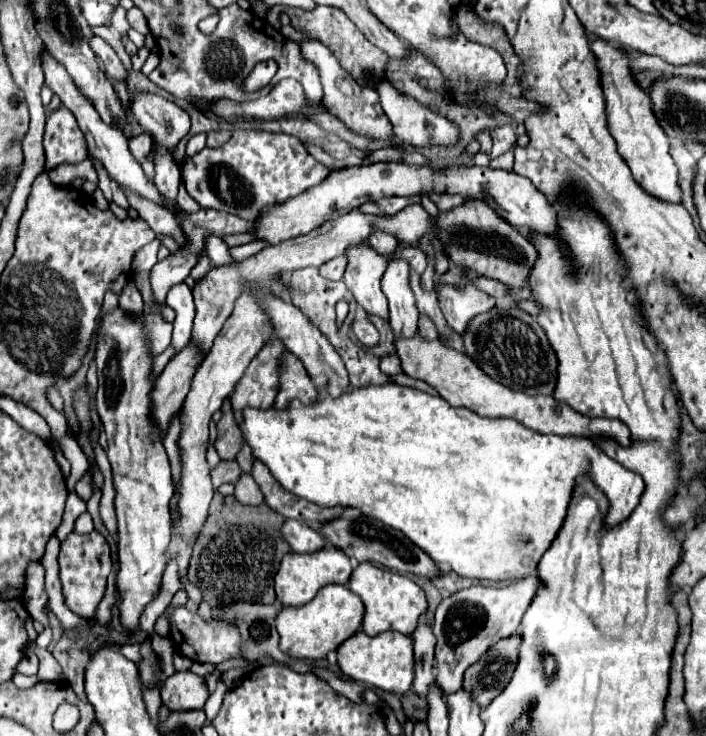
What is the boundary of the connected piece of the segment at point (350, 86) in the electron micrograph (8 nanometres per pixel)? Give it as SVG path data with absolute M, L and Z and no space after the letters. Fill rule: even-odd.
M304 41L302 49L304 49L304 57L312 57L312 61L316 61L316 67L320 71L322 85L324 85L324 101L328 101L332 115L340 117L340 121L344 121L350 129L356 129L356 133L364 133L366 137L394 137L392 125L384 115L378 93L374 89L370 89L368 85L362 85L346 69L342 69L334 53L320 41Z

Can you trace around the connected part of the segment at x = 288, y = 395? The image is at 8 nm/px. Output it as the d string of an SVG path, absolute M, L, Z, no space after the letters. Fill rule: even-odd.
M292 353L282 357L282 377L280 377L280 393L274 405L284 405L284 401L292 401L292 397L300 401L312 401L316 397L316 387L310 381L304 365Z

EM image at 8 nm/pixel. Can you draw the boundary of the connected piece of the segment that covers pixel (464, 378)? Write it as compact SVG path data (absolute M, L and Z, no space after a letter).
M416 333L410 339L396 337L394 339L396 355L402 361L404 373L408 373L414 379L422 379L430 383L440 397L444 397L452 407L466 407L482 417L510 417L526 425L528 429L534 429L538 433L554 433L554 435L580 435L580 437L592 437L592 435L608 435L614 437L620 445L630 443L630 433L624 423L616 419L592 419L586 417L574 409L570 409L564 403L554 401L550 395L536 395L530 397L520 391L512 391L498 381L490 379L466 353L460 353L452 347L446 347L436 341L426 341L420 333Z

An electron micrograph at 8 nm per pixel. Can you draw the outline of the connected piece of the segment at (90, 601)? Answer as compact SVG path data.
M70 493L67 496L62 521L60 523L60 529L56 531L56 537L60 539L62 547L60 547L60 557L58 557L58 563L60 563L60 581L62 581L62 589L64 589L64 597L66 597L66 605L70 611L74 611L76 615L84 617L84 619L92 619L94 617L94 611L96 611L96 605L100 603L100 599L104 597L104 589L106 589L106 577L110 575L110 569L112 569L112 559L110 559L110 547L106 543L106 539L98 533L98 531L92 531L88 535L78 535L78 533L72 533L74 531L74 523L72 518L76 519L75 507L78 503L84 503L76 493Z

